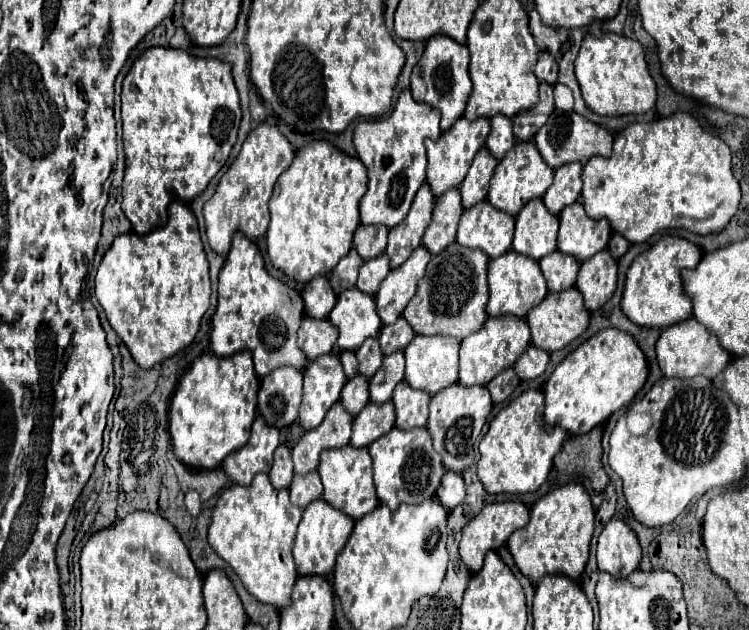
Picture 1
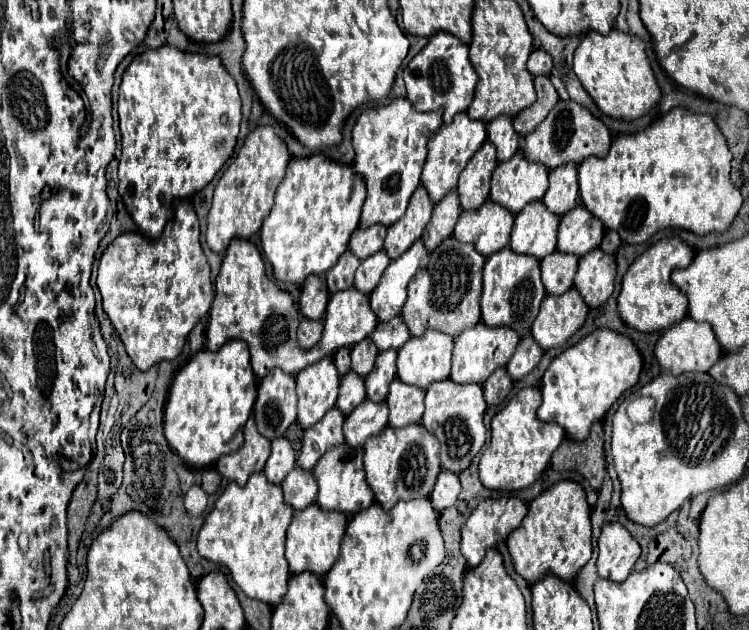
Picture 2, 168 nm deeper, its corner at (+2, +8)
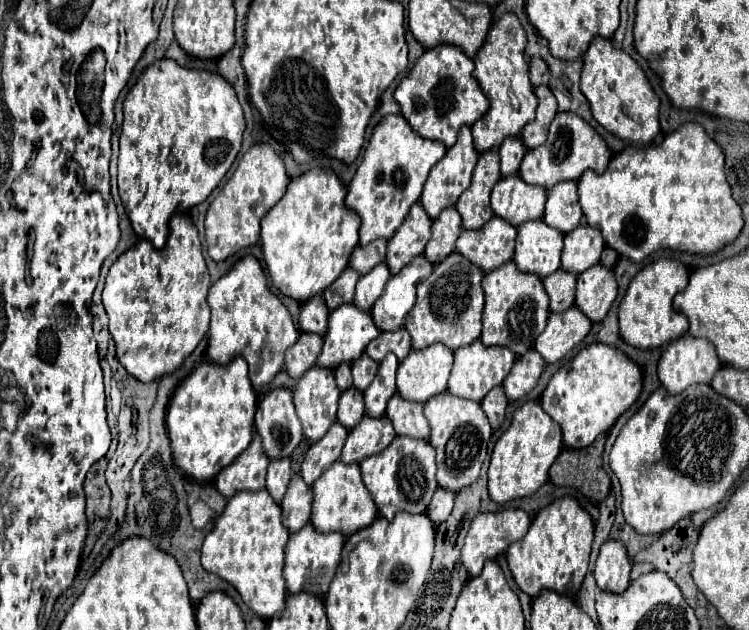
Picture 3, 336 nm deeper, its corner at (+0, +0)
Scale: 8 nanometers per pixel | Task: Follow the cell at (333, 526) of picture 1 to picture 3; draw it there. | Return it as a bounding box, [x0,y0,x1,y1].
[285,524,345,598]

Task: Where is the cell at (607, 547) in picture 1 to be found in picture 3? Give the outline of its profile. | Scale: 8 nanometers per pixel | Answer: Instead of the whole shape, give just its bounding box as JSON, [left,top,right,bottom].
[593,540,631,594]

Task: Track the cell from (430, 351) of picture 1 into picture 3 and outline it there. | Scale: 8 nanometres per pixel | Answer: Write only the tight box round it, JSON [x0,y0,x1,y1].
[397,344,453,402]

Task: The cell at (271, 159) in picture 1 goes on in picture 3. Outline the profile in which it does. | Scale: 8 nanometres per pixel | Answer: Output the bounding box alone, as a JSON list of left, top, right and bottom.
[205,144,289,262]

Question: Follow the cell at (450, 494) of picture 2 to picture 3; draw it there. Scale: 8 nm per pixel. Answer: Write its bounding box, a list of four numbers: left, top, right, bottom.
[427,488,455,526]

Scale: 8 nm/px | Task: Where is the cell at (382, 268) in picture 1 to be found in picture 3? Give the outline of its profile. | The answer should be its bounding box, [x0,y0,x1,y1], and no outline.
[355,262,389,310]

